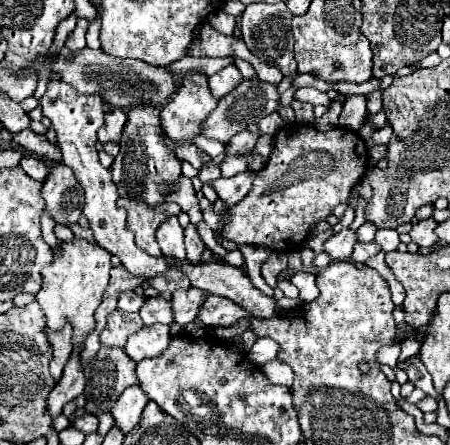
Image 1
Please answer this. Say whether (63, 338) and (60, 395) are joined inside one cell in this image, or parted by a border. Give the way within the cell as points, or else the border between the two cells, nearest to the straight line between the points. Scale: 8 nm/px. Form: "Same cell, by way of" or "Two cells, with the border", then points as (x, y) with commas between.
Two cells, with the border (57, 381), (60, 381), (60, 378), (62, 377), (62, 372), (65, 370), (66, 364), (69, 362), (71, 353), (76, 350)

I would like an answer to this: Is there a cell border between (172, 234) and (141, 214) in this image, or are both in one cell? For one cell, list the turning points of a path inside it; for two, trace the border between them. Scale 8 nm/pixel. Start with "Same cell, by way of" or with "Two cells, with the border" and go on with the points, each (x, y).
Two cells, with the border (162, 255), (160, 245), (158, 244), (158, 241), (155, 237), (156, 230), (158, 229), (158, 226), (160, 226), (160, 224), (167, 217), (177, 216)

